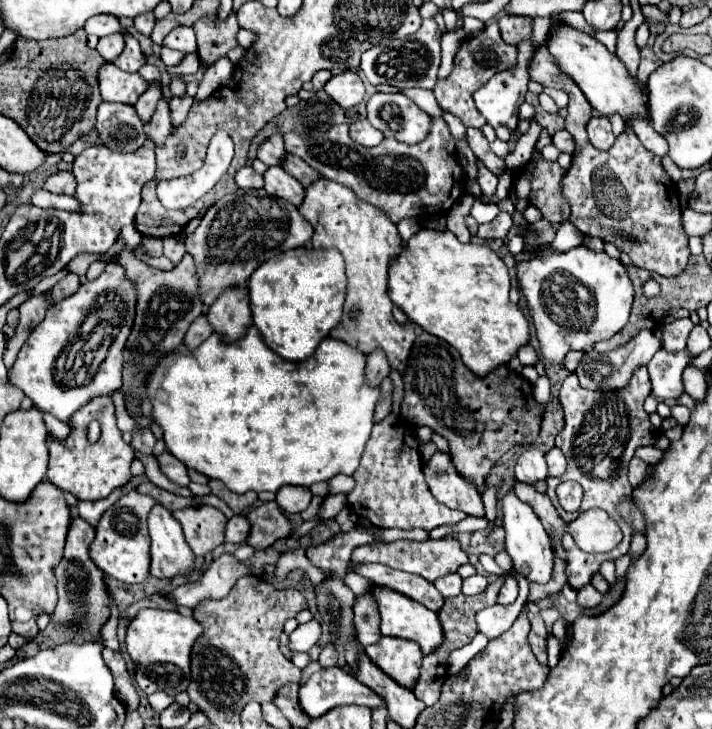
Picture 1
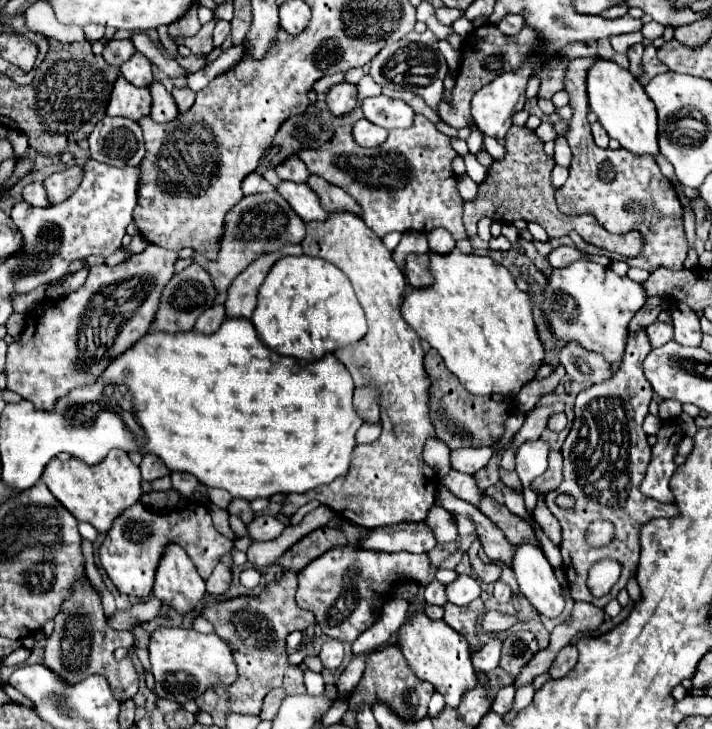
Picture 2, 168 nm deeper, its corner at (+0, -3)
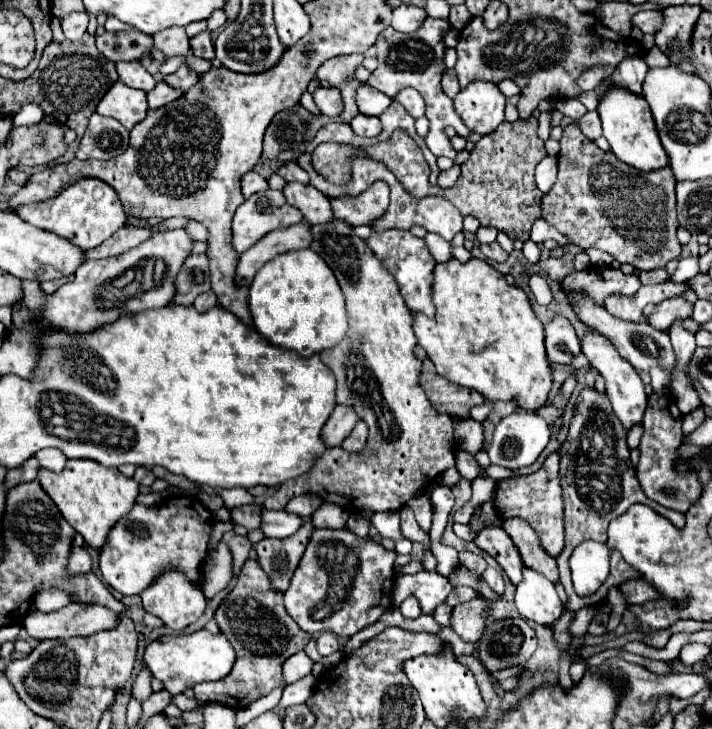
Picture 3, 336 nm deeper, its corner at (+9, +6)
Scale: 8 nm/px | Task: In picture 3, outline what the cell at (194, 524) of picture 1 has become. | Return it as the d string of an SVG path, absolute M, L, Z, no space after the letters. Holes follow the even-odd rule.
M183 496L175 502L157 504L153 508L135 504L131 514L121 518L115 528L111 528L107 546L103 546L99 554L105 584L123 596L141 594L167 568L177 568L189 582L199 584L199 570L207 556L207 540L211 534L211 516L211 510L205 504L201 508L199 498L195 496Z

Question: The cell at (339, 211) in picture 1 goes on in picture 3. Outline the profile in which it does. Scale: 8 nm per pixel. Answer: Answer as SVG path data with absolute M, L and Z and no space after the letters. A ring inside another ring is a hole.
M335 220L329 222L327 226L313 226L311 250L317 252L337 276L337 282L345 296L349 318L347 336L339 342L339 346L333 346L331 350L319 354L319 358L335 374L337 404L351 406L357 412L357 416L369 428L369 440L365 452L361 454L347 454L343 452L341 446L328 448L311 466L313 472L307 470L305 474L283 482L281 490L265 498L265 508L283 510L291 498L301 496L303 492L313 492L321 496L325 502L335 502L349 512L361 510L395 512L401 506L405 506L407 500L413 498L421 488L429 486L441 472L455 466L457 442L453 436L453 420L449 414L437 412L417 384L421 362L413 354L417 340L411 328L413 326L411 310L407 310L391 274L387 274L387 270L379 266L379 260L371 254L371 250L367 250L367 244L361 238L357 238L345 222Z

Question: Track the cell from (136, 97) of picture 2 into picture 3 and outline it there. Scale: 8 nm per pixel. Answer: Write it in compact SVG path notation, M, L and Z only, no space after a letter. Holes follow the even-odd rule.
M115 82L115 86L111 86L111 90L101 98L97 106L101 116L119 120L123 126L127 126L127 130L139 124L147 116L147 110L145 92L129 88L123 82Z

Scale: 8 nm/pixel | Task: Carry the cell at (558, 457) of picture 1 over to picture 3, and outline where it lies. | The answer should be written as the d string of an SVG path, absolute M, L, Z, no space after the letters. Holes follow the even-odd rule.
M557 452L549 454L541 470L529 476L519 476L519 478L497 482L493 506L501 520L515 518L515 516L525 520L539 534L543 550L549 556L557 558L565 546L563 542L563 498L561 498L561 484L559 484L559 454Z

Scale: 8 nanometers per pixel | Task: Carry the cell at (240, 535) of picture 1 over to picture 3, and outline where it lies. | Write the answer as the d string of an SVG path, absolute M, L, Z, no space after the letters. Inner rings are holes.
M263 510L263 534L267 538L287 538L295 534L303 526L303 518L297 514L289 514L285 510L281 512L269 512Z

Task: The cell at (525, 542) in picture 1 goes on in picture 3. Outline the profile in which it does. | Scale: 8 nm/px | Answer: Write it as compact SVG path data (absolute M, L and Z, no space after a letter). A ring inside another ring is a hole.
M531 568L523 570L523 582L517 586L515 604L523 618L541 626L553 626L563 614L563 604L555 586Z

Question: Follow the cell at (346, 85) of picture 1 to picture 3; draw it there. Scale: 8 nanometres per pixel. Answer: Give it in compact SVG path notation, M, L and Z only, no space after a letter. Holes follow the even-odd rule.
M319 88L313 94L313 98L315 98L315 104L321 110L321 114L325 114L329 118L335 118L343 112L343 100L341 100L341 94L337 88Z

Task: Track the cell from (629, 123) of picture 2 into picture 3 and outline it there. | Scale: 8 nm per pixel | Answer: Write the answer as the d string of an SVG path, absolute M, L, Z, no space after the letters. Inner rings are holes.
M611 88L607 94L603 94L603 100L599 100L599 116L603 122L603 136L607 138L611 152L625 164L637 168L637 170L661 170L669 166L669 156L659 140L649 104L643 96L629 94L627 90Z

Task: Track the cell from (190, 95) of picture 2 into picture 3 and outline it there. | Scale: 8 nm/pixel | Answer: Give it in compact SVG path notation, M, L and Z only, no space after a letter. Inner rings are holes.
M183 64L175 74L171 74L171 76L165 76L165 82L167 84L171 84L171 86L175 86L175 88L181 88L181 90L189 90L193 84L197 84L199 82L199 72L195 72L195 70L191 70L187 64Z

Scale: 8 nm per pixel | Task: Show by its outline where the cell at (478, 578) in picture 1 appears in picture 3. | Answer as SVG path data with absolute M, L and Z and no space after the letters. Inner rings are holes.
M417 572L413 576L399 576L393 586L393 602L401 604L405 598L415 596L419 600L423 614L433 614L439 604L443 604L453 586L445 576L437 572Z

